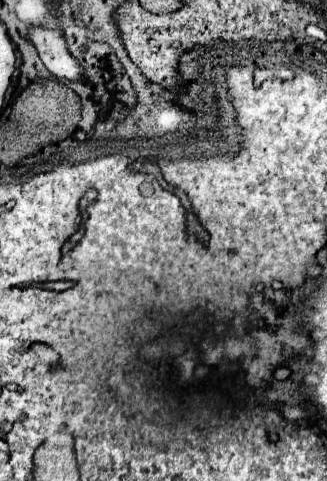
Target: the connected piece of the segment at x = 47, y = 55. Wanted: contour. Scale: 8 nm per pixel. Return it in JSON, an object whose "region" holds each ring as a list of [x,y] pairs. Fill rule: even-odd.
{"region":[[[30,26],[28,32],[30,32],[30,40],[34,42],[40,54],[40,60],[56,78],[62,78],[68,82],[88,82],[84,68],[68,50],[62,28],[50,30],[40,26]]]}

